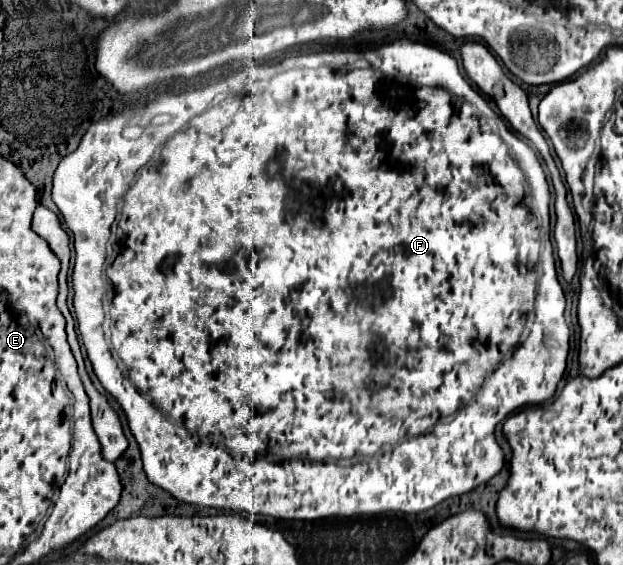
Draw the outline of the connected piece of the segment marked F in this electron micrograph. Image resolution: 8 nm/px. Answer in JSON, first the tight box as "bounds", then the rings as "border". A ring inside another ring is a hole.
{"bounds":[53,39,569,521],"border":[[[397,39],[393,43],[379,47],[379,49],[367,49],[367,51],[363,51],[363,55],[359,51],[353,51],[353,55],[347,53],[347,55],[343,55],[343,63],[337,65],[337,67],[329,67],[329,65],[320,67],[320,63],[322,65],[322,52],[287,56],[278,64],[271,65],[262,64],[262,59],[248,59],[245,63],[230,63],[230,70],[233,70],[234,73],[229,81],[223,81],[223,83],[231,83],[231,91],[225,97],[223,97],[223,87],[221,87],[221,93],[215,95],[215,91],[217,91],[215,85],[207,85],[203,89],[193,89],[193,91],[185,91],[185,93],[161,93],[153,101],[149,101],[147,105],[139,105],[139,107],[127,105],[119,113],[111,113],[111,115],[107,115],[107,119],[99,119],[97,123],[93,123],[87,129],[87,133],[83,135],[79,147],[73,153],[65,155],[59,163],[57,171],[55,171],[53,201],[63,215],[67,229],[73,231],[73,245],[75,245],[75,253],[77,253],[75,267],[73,267],[73,291],[75,291],[73,307],[75,307],[79,331],[81,331],[81,337],[83,337],[83,345],[85,345],[87,355],[93,363],[93,371],[95,371],[99,383],[105,387],[105,391],[119,403],[119,407],[127,415],[129,429],[131,429],[135,441],[139,443],[139,451],[141,451],[143,469],[147,473],[147,479],[151,483],[159,485],[161,489],[169,491],[175,499],[179,499],[183,503],[193,503],[193,505],[201,505],[201,507],[215,507],[215,509],[231,509],[233,513],[269,515],[269,517],[285,519],[285,521],[315,521],[315,519],[327,519],[327,517],[379,515],[379,513],[387,513],[387,511],[421,513],[421,511],[427,511],[427,509],[439,505],[441,501],[445,501],[449,497],[469,493],[475,487],[487,483],[493,475],[497,475],[503,467],[503,451],[497,445],[495,433],[493,433],[497,423],[501,423],[509,413],[513,413],[513,411],[517,411],[525,405],[541,405],[541,403],[549,401],[555,395],[557,383],[563,377],[565,361],[567,361],[567,353],[569,353],[569,327],[567,327],[565,317],[563,317],[565,295],[563,295],[562,286],[559,285],[550,239],[549,204],[551,193],[549,193],[549,185],[547,179],[545,179],[543,167],[537,159],[537,153],[533,151],[531,145],[527,145],[525,141],[522,141],[510,130],[503,117],[495,113],[489,107],[488,101],[485,101],[469,85],[469,81],[461,75],[457,61],[451,55],[447,55],[447,53],[435,49],[435,47],[429,47],[425,43],[409,41],[409,39]],[[365,53],[369,53],[367,55],[369,59],[363,57]],[[375,57],[377,57],[377,61],[387,59],[387,65],[391,65],[389,61],[395,59],[393,65],[397,65],[397,67],[393,67],[391,71],[379,69],[379,67],[373,65]],[[129,127],[137,127],[135,135],[129,133]],[[173,135],[175,135],[175,139],[187,139],[187,135],[189,135],[189,153],[179,155],[179,159],[167,159],[167,151],[171,151],[171,137]],[[121,185],[125,189],[129,185],[131,187],[125,192],[121,191]],[[289,459],[299,459],[299,461],[305,461],[305,463],[283,463],[283,461],[289,461]]]}

